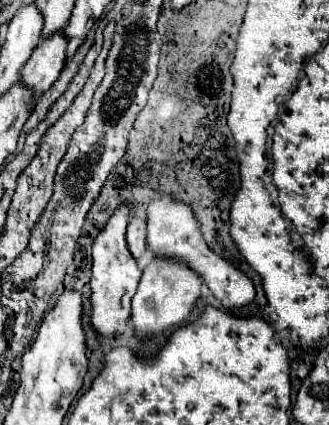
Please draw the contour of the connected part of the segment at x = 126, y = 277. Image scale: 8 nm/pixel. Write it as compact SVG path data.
M130 202L120 204L106 226L100 230L100 234L92 242L92 324L102 336L114 336L128 330L126 320L132 312L132 296L136 292L138 280L140 280L140 268L136 264L136 258L128 252L126 244L126 226L128 226L128 212Z

